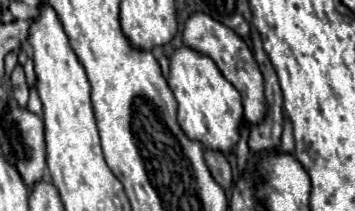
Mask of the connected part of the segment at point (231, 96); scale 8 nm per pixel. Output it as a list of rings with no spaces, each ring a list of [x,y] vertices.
[[[180,47],[170,55],[170,75],[166,83],[178,103],[178,125],[182,131],[208,149],[220,149],[222,153],[234,151],[244,121],[242,99],[234,85],[224,79],[216,63],[190,47]]]

